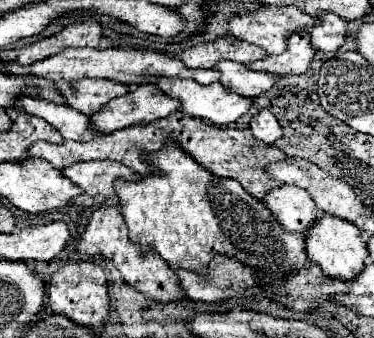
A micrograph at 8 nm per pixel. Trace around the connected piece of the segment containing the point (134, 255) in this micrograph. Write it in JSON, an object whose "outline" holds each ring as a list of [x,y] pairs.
{"outline":[[[104,202],[94,210],[86,232],[82,234],[80,242],[76,244],[76,250],[84,256],[100,256],[100,258],[114,260],[116,268],[122,272],[122,278],[130,286],[144,292],[148,298],[152,298],[156,302],[172,302],[172,300],[186,298],[180,290],[178,276],[174,274],[174,270],[170,266],[166,266],[166,262],[156,252],[142,252],[142,248],[138,248],[138,244],[134,244],[130,240],[120,202],[116,202],[116,204]]]}

